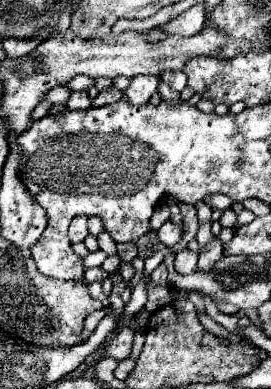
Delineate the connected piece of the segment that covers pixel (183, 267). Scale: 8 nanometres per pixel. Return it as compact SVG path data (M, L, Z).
M188 248L180 250L174 254L174 268L176 272L180 274L190 274L190 272L196 272L196 262L198 262L198 254L196 252L190 252Z

